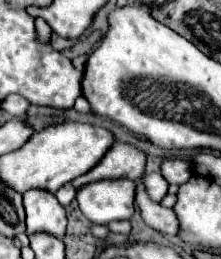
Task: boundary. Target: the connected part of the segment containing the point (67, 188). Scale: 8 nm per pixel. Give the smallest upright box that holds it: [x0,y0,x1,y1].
[55,183,76,207]

